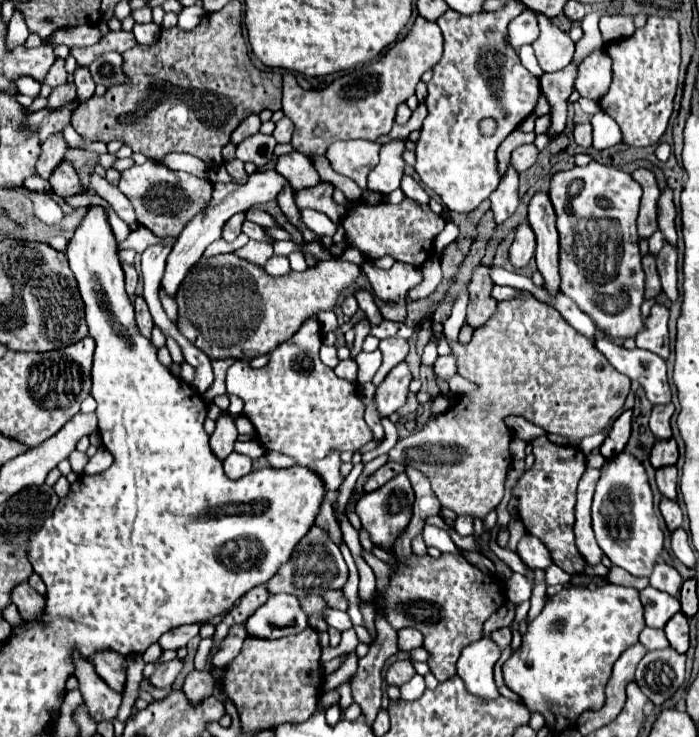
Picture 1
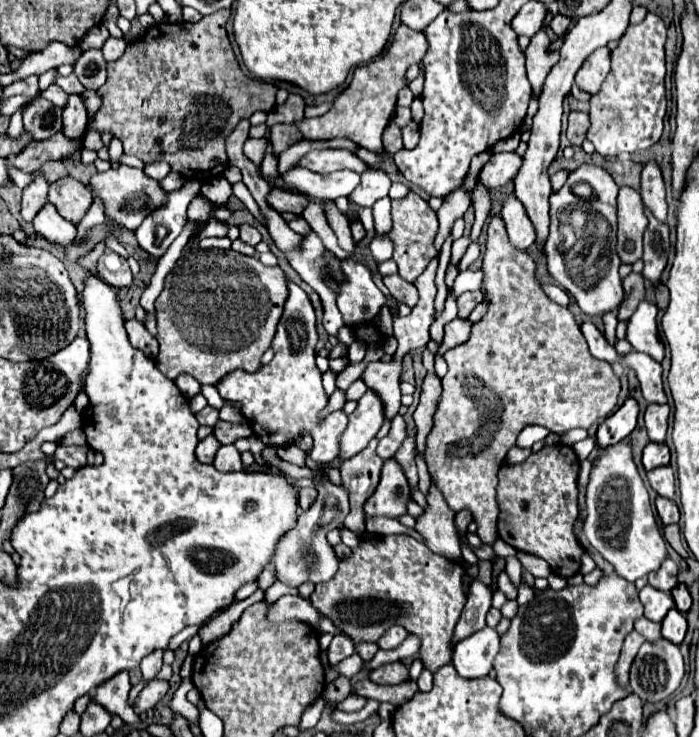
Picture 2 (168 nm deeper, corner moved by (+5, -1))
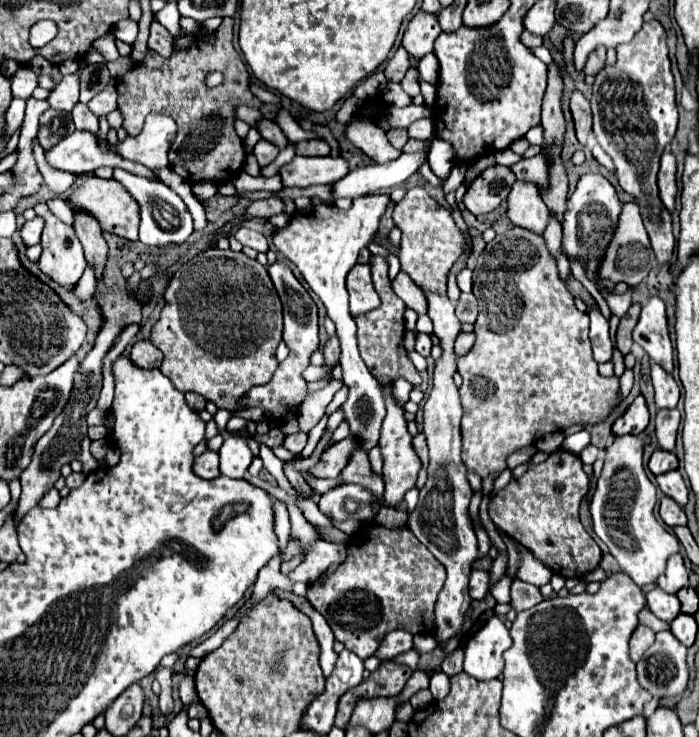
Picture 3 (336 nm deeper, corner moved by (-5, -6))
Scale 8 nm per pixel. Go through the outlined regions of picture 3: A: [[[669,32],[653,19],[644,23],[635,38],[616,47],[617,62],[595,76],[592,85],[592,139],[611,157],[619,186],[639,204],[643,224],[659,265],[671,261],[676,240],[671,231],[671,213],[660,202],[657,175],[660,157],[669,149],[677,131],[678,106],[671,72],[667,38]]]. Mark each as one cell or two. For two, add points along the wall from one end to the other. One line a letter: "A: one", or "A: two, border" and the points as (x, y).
A: one

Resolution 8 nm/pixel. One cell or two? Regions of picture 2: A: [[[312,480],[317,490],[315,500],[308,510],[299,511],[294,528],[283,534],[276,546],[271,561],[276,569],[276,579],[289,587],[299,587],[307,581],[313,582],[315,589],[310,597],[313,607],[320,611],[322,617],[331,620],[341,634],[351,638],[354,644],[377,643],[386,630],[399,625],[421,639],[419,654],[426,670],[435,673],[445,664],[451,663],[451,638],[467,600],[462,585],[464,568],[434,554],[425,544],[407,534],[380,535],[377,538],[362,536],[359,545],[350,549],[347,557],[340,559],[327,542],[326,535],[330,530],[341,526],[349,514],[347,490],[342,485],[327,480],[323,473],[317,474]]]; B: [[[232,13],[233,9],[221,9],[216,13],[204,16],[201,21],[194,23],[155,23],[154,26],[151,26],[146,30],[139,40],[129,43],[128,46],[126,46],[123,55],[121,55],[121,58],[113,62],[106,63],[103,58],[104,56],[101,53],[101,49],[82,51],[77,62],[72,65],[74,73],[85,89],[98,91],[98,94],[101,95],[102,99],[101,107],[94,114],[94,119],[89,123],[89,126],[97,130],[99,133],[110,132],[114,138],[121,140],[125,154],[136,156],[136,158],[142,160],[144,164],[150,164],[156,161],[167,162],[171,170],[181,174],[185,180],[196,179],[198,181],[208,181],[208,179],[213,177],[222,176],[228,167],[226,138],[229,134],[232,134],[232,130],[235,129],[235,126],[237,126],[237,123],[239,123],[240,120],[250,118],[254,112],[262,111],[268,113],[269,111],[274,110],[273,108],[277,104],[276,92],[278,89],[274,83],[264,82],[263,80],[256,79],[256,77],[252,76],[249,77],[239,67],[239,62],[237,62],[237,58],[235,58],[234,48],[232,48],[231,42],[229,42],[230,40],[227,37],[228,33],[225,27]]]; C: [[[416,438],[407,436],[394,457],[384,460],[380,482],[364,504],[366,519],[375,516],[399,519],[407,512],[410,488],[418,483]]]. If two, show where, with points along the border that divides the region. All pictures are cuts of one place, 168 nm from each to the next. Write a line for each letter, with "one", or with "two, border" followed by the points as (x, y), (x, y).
A: two, border (340, 559), (332, 576), (327, 581), (315, 585)
B: two, border (106, 63), (106, 79), (97, 90)
C: two, border (394, 457), (401, 466), (410, 487)

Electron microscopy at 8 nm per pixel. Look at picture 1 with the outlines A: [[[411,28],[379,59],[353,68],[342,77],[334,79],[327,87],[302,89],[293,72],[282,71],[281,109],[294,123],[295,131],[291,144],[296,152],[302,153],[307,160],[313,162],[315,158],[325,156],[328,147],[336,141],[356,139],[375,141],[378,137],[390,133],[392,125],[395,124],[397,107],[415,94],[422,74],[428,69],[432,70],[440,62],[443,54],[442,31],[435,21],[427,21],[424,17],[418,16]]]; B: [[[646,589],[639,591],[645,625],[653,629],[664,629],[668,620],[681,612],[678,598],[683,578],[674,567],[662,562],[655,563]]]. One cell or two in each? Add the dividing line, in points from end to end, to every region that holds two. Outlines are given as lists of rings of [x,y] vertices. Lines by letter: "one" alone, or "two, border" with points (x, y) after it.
A: one
B: two, border (650, 586), (664, 591), (677, 597)

